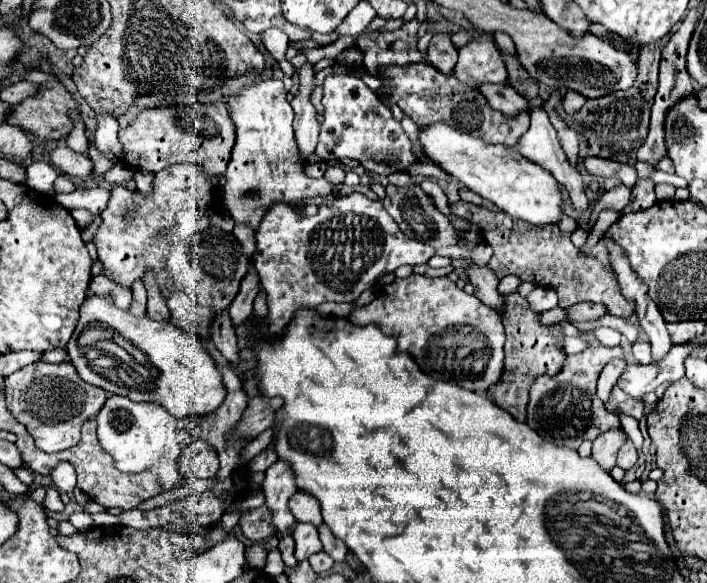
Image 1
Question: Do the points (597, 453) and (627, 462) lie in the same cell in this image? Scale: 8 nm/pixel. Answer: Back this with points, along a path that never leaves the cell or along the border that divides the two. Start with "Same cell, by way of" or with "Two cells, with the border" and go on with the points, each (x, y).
Two cells, with the border (617, 464), (618, 451), (621, 449), (621, 446), (623, 446), (623, 444), (627, 441), (627, 438)

